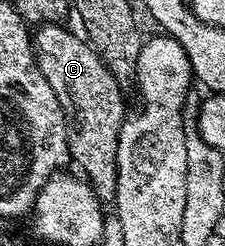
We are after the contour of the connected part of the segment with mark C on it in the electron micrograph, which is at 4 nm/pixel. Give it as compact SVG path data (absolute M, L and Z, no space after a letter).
M61 23L40 24L33 29L34 57L40 66L40 74L48 78L52 90L56 90L56 98L60 98L60 106L66 115L66 137L70 147L71 161L75 165L78 163L79 170L77 171L88 181L99 201L110 202L116 194L116 146L120 138L122 122L128 115L126 100L122 97L124 88L116 82L116 78L108 70L105 62L77 31L76 33L69 32L68 29L62 27L66 26Z

